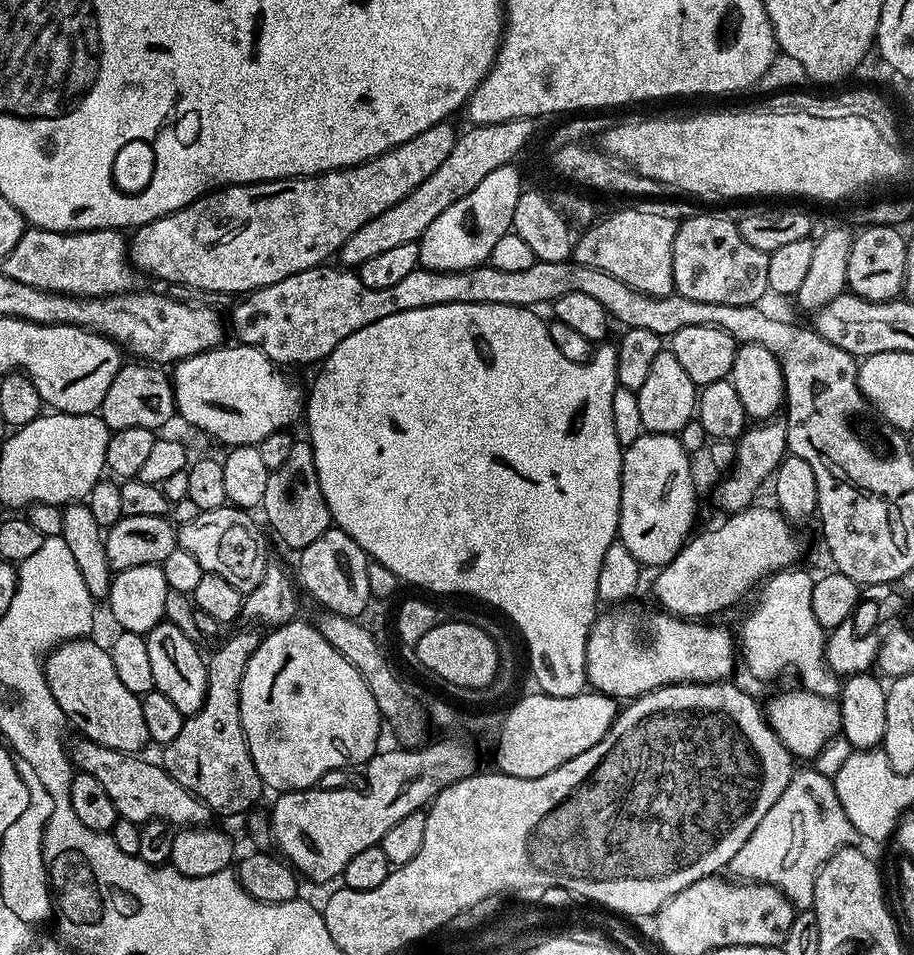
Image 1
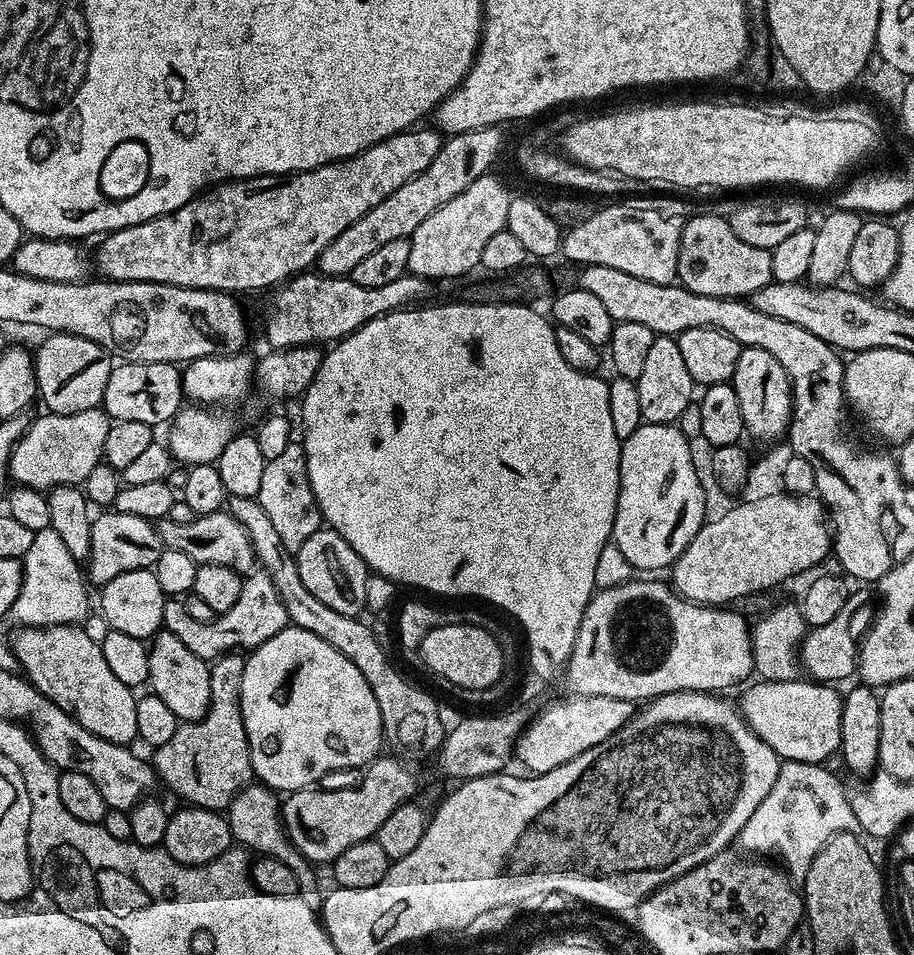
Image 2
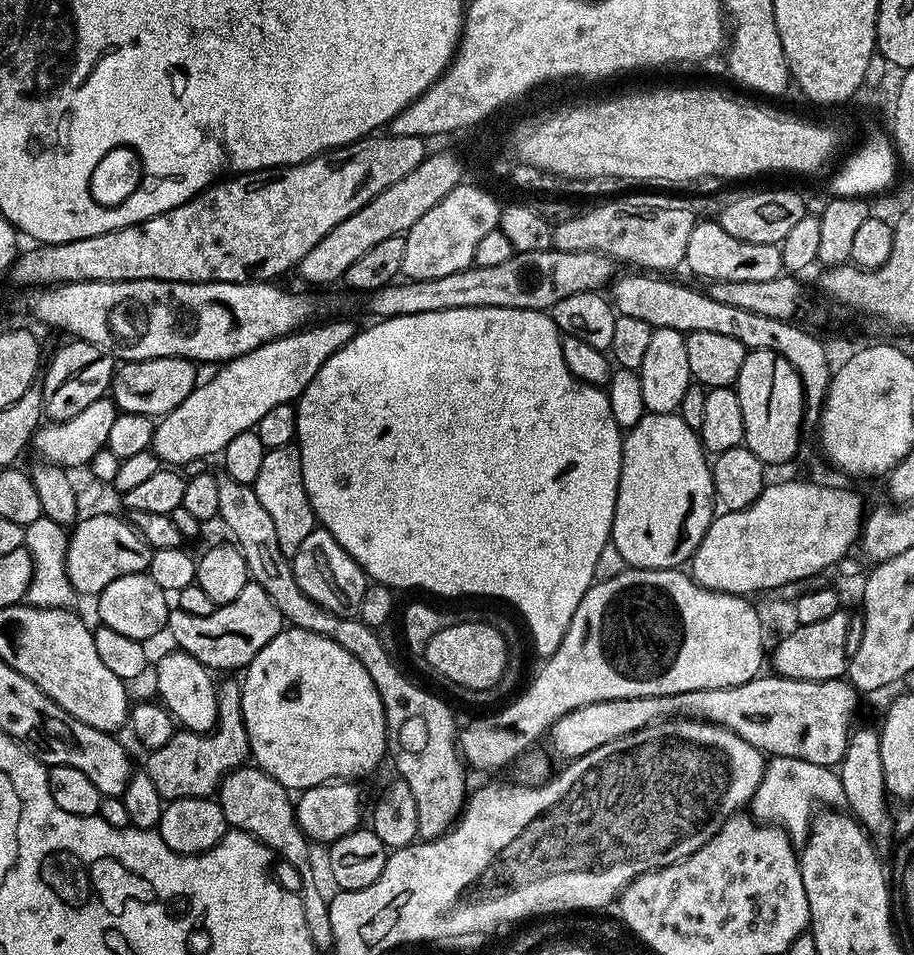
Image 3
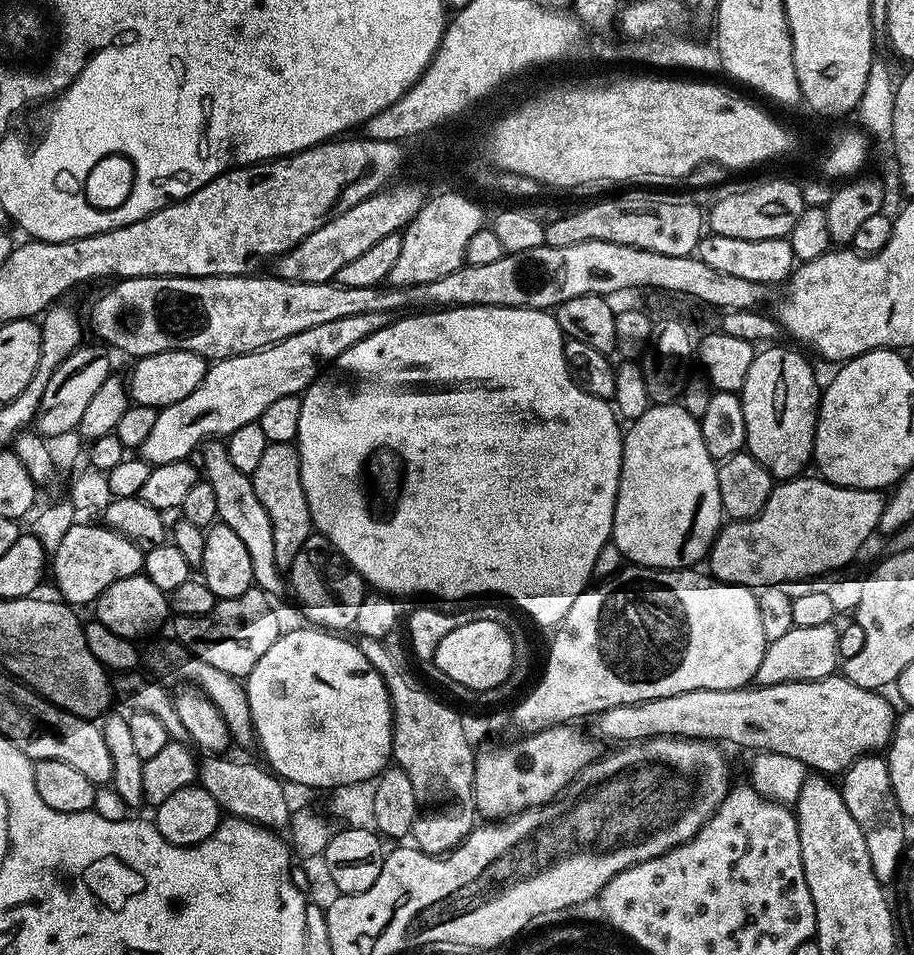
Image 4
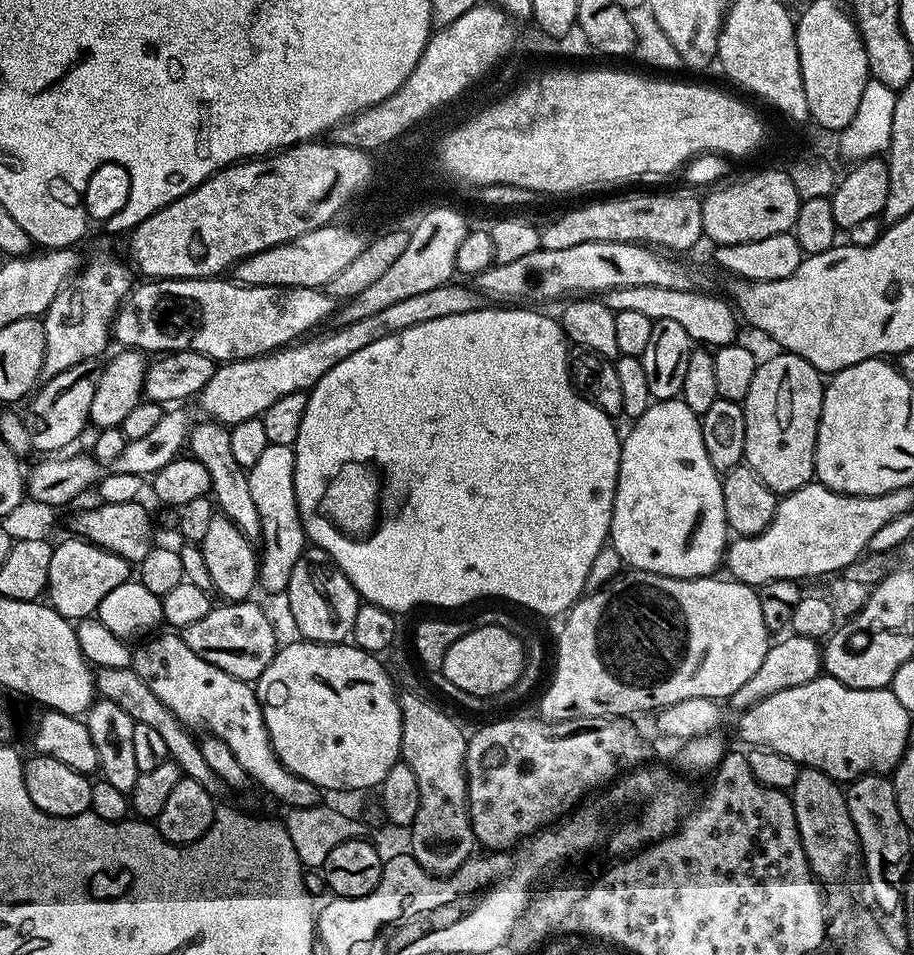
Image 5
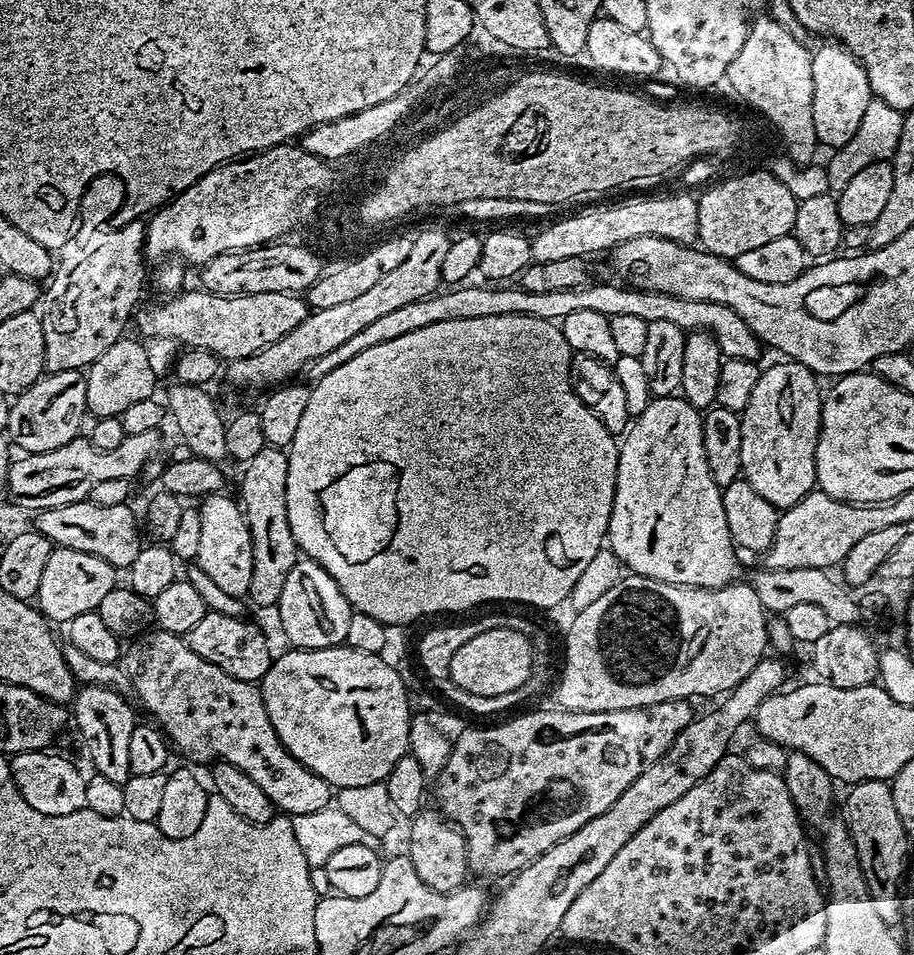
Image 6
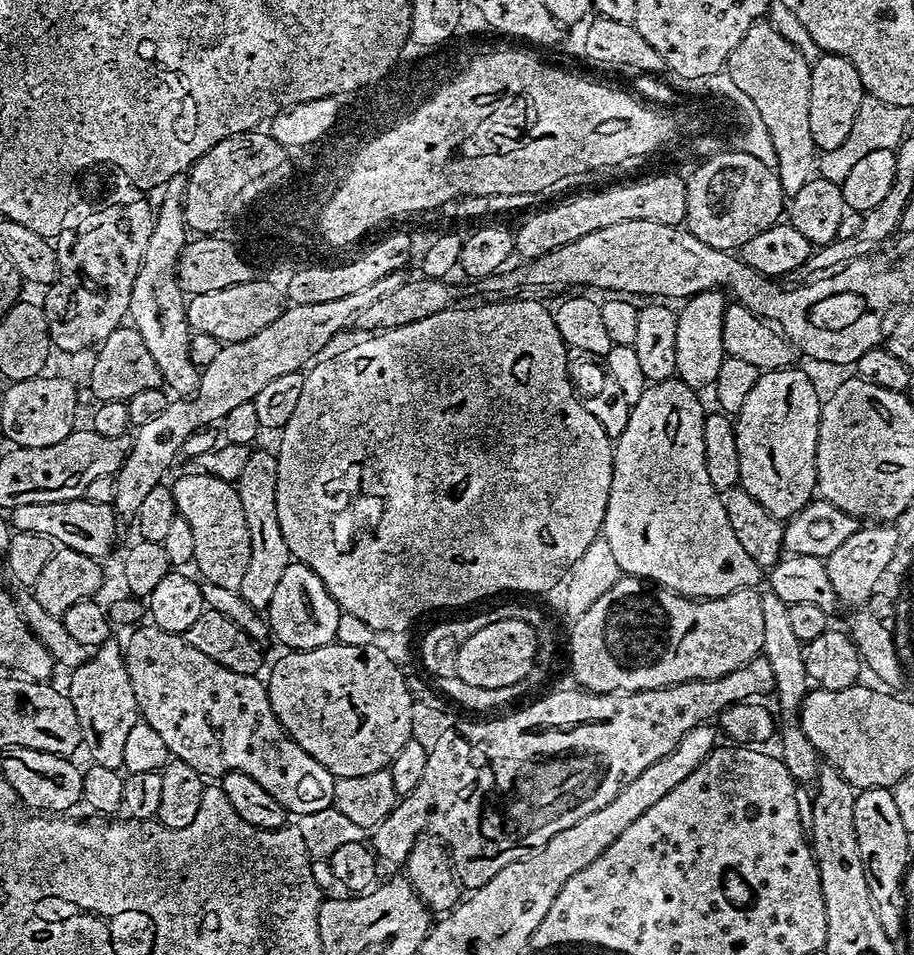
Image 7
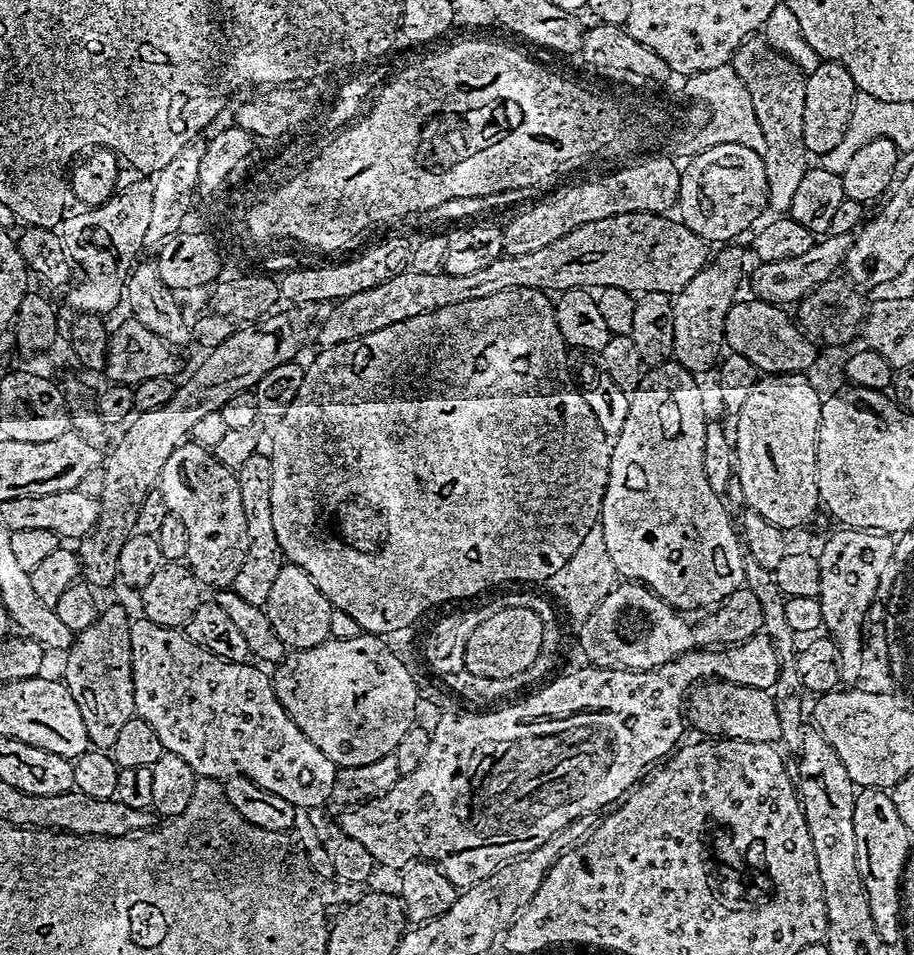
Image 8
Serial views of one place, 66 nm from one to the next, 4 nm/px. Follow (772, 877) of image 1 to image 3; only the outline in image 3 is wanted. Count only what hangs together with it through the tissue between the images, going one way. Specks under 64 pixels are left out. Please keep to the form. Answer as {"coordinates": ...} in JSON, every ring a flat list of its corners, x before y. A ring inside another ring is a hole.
{"coordinates":[[772,756,764,765,764,777,754,794,750,812,757,821,775,822,791,836,793,845,800,846,812,831,812,807,816,804,812,796,820,796,821,802,829,809,839,809,844,804,839,775,827,764,815,764,789,756]]}

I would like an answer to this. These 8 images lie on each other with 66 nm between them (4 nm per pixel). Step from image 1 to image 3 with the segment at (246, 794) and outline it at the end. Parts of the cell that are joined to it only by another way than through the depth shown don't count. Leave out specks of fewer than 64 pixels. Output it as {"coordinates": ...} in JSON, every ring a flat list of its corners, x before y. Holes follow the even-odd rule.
{"coordinates":[[221,679,216,685,216,697,220,716,211,732,176,730,166,746,151,749,147,753,146,771,150,774,150,782,154,782,154,790,158,790,165,802,178,798,211,797,225,776,249,759,248,735,242,714,241,681]]}

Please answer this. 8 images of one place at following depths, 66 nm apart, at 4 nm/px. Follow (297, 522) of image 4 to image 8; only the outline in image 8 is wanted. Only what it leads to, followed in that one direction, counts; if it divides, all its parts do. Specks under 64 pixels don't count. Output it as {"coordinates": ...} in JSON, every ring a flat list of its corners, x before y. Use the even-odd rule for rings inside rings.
{"coordinates":[[258,450,242,466,235,469,238,490,242,493,242,510,246,514,246,534,248,549,242,562,242,570,238,570,238,578,234,578,231,591,238,594,245,602,263,608,266,598,270,598,270,590,278,579,278,570,285,564,284,551,278,546,278,537,274,535,274,517,270,515,270,481,274,478,274,466,271,455]]}

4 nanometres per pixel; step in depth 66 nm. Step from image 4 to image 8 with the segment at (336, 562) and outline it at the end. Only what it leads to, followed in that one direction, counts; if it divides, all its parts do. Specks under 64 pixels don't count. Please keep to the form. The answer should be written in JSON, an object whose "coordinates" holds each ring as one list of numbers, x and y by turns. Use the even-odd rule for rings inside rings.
{"coordinates":[[285,562,282,570,278,570,278,579,273,583,270,598,266,598,263,609,278,638,282,638,289,649,313,648,330,637,332,603,326,594,322,594,322,590,318,590,318,586,314,586,314,578,310,578,310,574,296,564]]}

